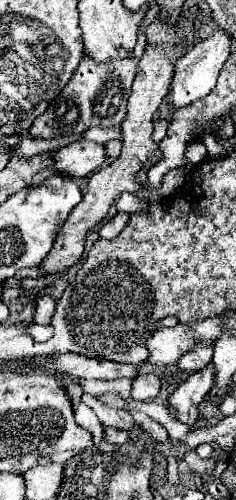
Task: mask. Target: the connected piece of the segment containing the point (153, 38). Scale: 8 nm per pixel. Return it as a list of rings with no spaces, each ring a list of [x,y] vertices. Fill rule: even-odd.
[[[154,21],[146,27],[146,51],[142,59],[138,61],[138,73],[132,85],[132,95],[128,99],[128,115],[126,121],[122,123],[122,133],[124,133],[124,145],[122,153],[114,163],[108,163],[106,167],[98,169],[92,173],[88,179],[88,191],[84,193],[82,201],[72,209],[68,215],[68,221],[56,235],[54,247],[48,253],[48,257],[42,261],[40,271],[44,275],[54,275],[54,273],[66,273],[72,265],[76,265],[82,259],[86,235],[94,231],[104,217],[110,211],[110,205],[120,197],[120,193],[136,193],[140,185],[144,185],[144,177],[152,165],[156,165],[162,159],[162,151],[158,145],[152,141],[152,115],[156,113],[160,99],[166,97],[172,77],[174,77],[174,65],[176,61],[184,55],[184,37],[178,31],[176,25],[160,25],[160,21]]]

